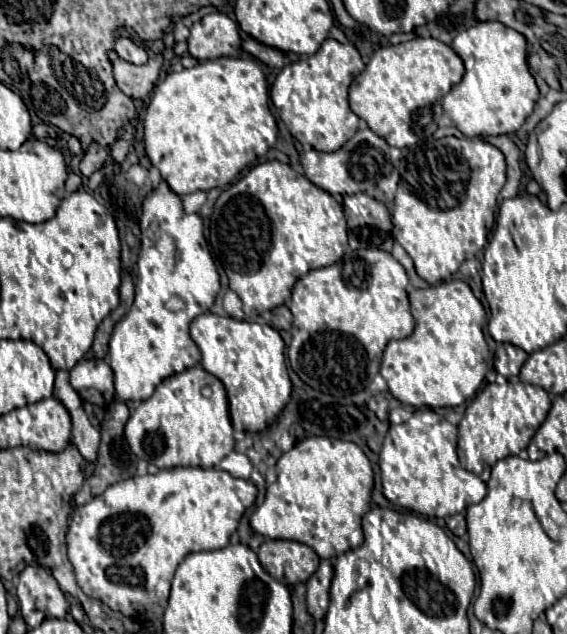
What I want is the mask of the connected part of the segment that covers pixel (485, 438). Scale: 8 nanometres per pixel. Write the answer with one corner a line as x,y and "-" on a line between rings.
521,381
509,387
497,383
487,385
467,403
465,417
458,425
457,454
461,466
480,475
485,467
492,467
499,459
519,455
545,421
549,409
551,399
541,387
529,383
523,385

